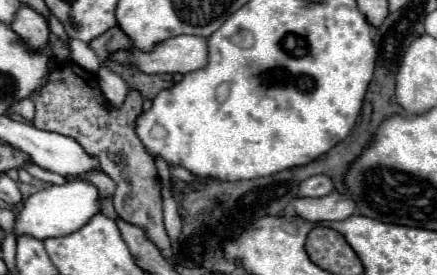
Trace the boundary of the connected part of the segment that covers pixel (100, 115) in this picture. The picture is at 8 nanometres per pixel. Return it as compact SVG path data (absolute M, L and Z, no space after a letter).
M75 62L59 66L49 82L43 86L39 96L35 98L35 118L33 126L39 130L57 132L63 136L75 138L89 154L97 156L101 162L101 170L109 174L115 184L113 204L117 214L139 228L145 230L147 238L161 250L165 258L171 256L171 242L163 226L163 210L161 210L161 188L159 176L155 168L155 160L143 148L141 140L135 134L135 118L141 114L143 96L137 90L129 90L125 102L121 106L113 106L105 100L97 74L91 74L77 66Z

